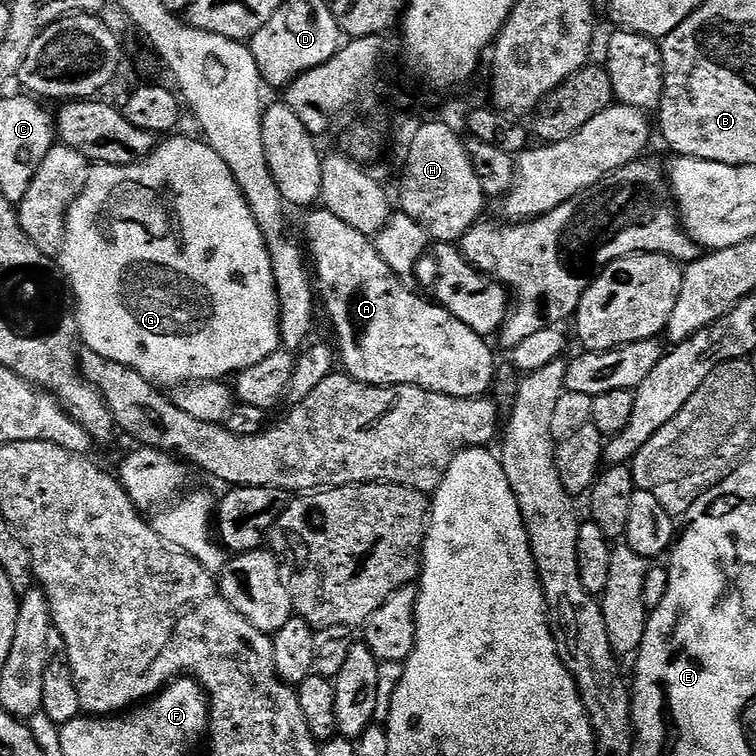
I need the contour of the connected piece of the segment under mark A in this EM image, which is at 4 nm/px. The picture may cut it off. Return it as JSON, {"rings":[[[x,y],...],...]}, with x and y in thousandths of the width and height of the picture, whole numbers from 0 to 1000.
{"rings":[[[427,272],[409,279],[406,286],[407,292],[402,296],[402,312],[407,316],[405,328],[410,335],[411,348],[415,351],[417,369],[421,372],[421,392],[422,396],[423,392],[429,396],[429,405],[434,410],[435,421],[439,422],[439,434],[444,438],[446,447],[450,448],[450,460],[447,455],[447,476],[448,480],[450,476],[455,480],[454,491],[459,496],[468,499],[470,503],[480,508],[493,508],[495,511],[546,508],[554,513],[561,513],[566,519],[590,521],[601,526],[646,524],[652,517],[652,503],[656,495],[659,474],[651,467],[651,460],[646,456],[649,454],[642,446],[632,443],[627,437],[622,437],[622,431],[606,426],[606,421],[601,421],[601,415],[595,415],[585,403],[573,399],[570,396],[566,396],[567,398],[560,397],[553,388],[544,386],[540,382],[544,380],[536,372],[528,370],[521,362],[521,357],[516,357],[516,352],[511,352],[511,347],[505,347],[505,336],[500,336],[496,321],[484,310],[468,304],[468,299],[458,299],[458,294],[452,294],[452,288],[442,288],[442,283],[437,283],[434,276]]]}

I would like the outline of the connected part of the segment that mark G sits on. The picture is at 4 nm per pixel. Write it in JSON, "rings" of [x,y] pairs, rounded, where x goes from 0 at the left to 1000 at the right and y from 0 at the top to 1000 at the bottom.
{"rings":[[[233,177],[226,183],[218,184],[222,185],[218,190],[217,187],[208,189],[202,201],[198,202],[193,210],[181,214],[181,217],[128,216],[126,221],[118,226],[114,246],[107,251],[106,261],[95,269],[90,279],[87,304],[85,306],[85,328],[77,340],[77,348],[79,353],[85,356],[85,364],[89,365],[90,374],[95,378],[98,411],[101,414],[101,425],[106,433],[104,448],[108,451],[110,459],[124,463],[124,468],[135,468],[135,474],[146,474],[151,479],[161,479],[161,484],[172,484],[177,489],[183,489],[183,495],[188,495],[188,500],[193,500],[200,508],[208,511],[218,511],[217,508],[237,511],[262,503],[296,503],[298,500],[307,500],[311,499],[313,492],[336,484],[336,479],[347,479],[347,474],[353,474],[356,468],[362,468],[365,462],[372,459],[368,389],[365,388],[365,374],[362,373],[362,357],[357,347],[354,327],[347,315],[347,304],[341,304],[341,294],[336,294],[336,283],[331,278],[331,272],[325,267],[325,262],[320,257],[315,241],[310,241],[310,230],[304,230],[304,220],[299,220],[299,214],[294,214],[294,209],[288,209],[286,200],[269,184],[261,183],[261,185],[253,185],[249,180],[238,179],[239,177]]]}

